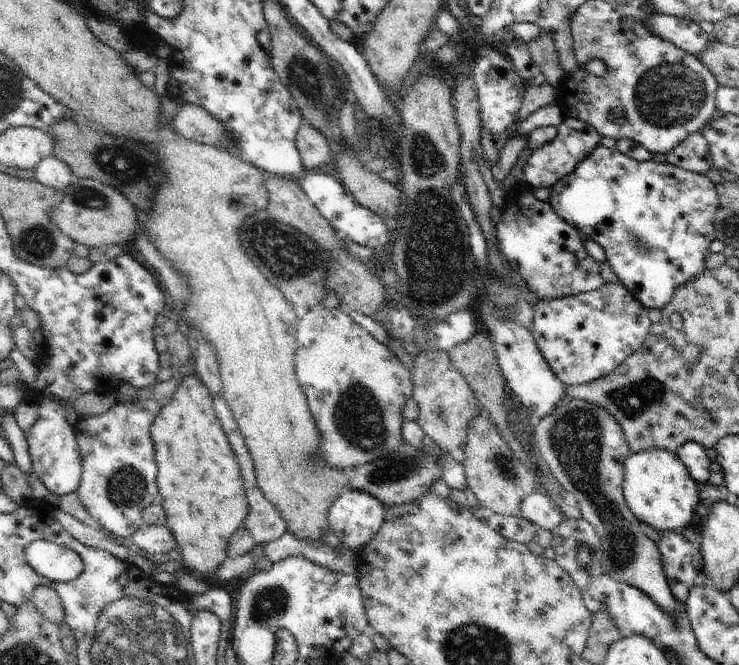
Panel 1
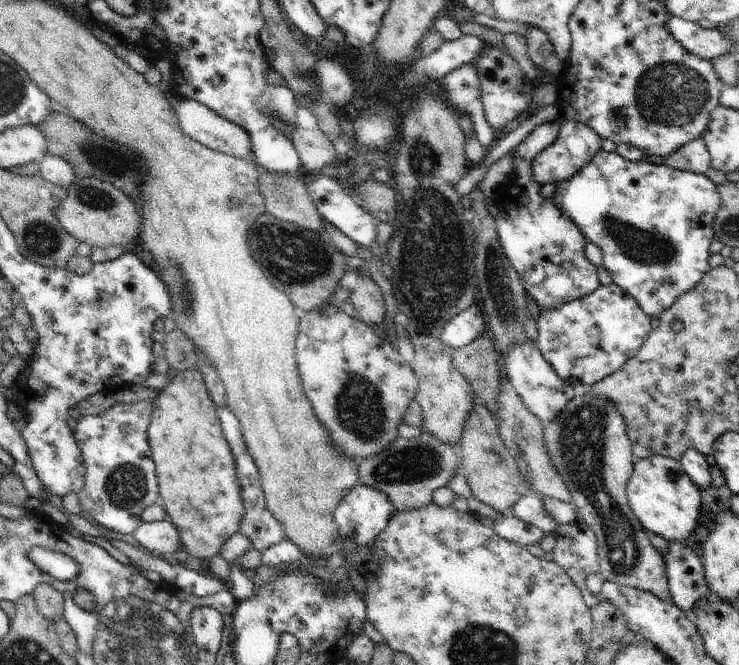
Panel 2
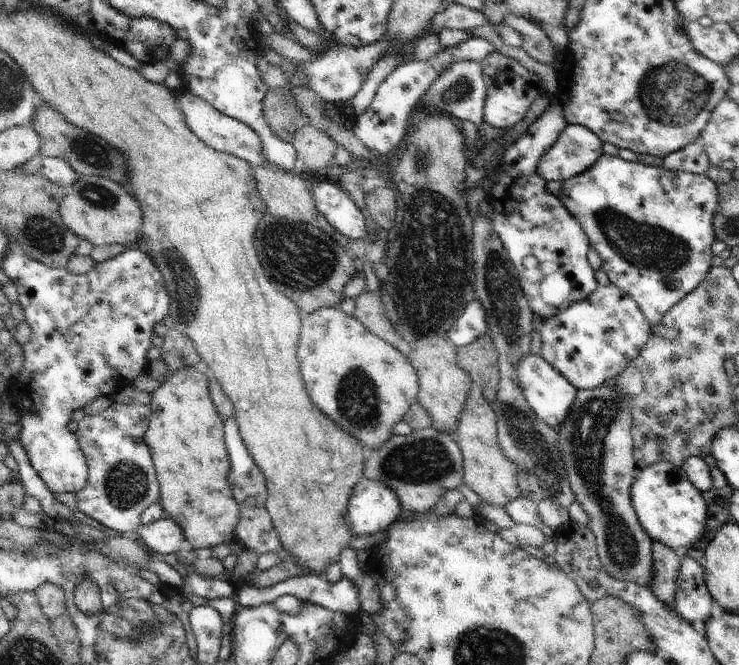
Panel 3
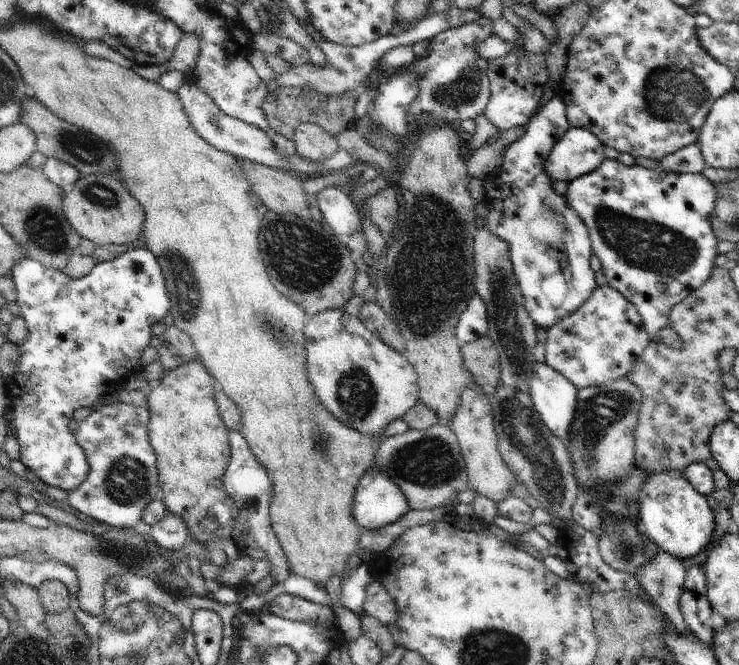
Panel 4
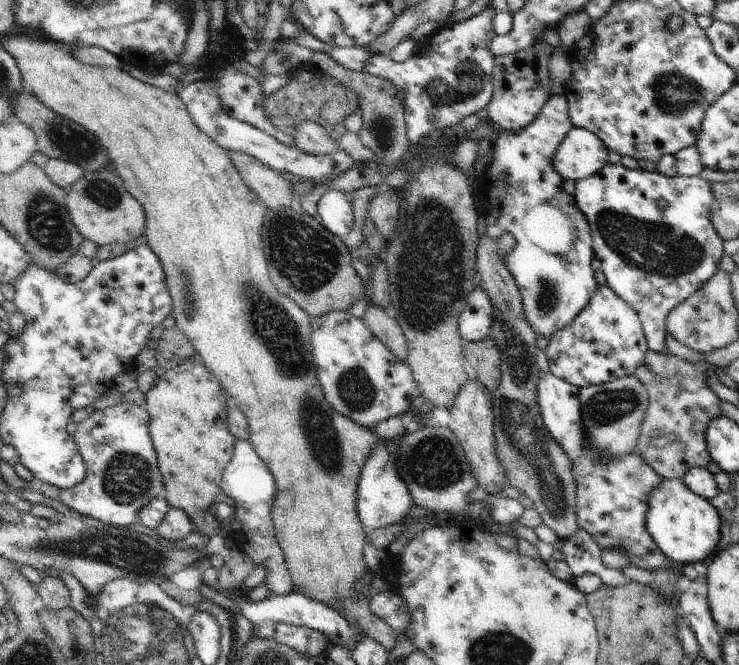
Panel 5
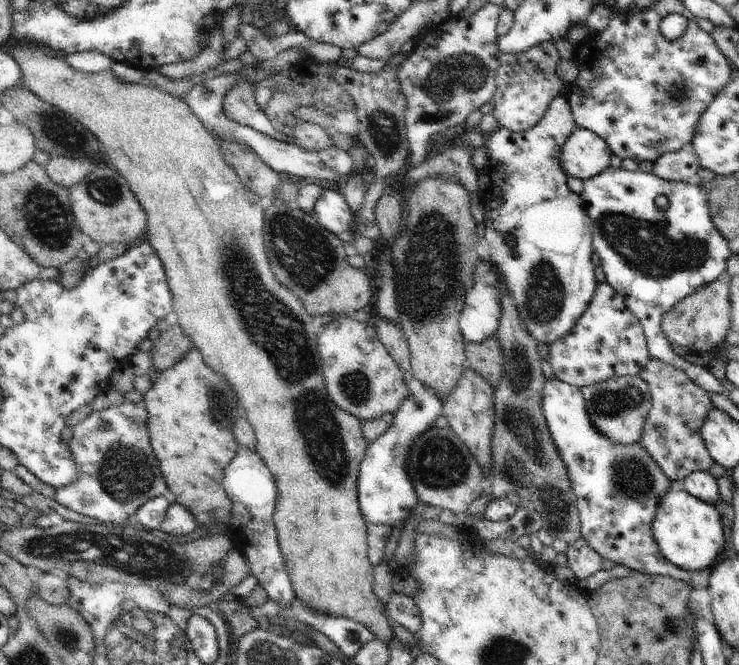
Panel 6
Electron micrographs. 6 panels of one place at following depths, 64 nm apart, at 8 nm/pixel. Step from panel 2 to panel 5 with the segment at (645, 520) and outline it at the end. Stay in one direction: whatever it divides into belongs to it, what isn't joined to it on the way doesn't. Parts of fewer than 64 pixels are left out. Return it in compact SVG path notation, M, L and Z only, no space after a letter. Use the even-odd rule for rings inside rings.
M664 479L648 500L646 530L668 560L680 566L703 562L716 554L720 541L720 518L709 500L692 492L680 479Z

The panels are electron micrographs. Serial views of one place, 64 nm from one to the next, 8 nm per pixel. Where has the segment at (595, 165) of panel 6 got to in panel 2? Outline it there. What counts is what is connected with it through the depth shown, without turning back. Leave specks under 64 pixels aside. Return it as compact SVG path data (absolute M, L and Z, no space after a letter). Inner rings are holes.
M564 122L559 130L559 135L544 152L536 155L532 162L532 180L540 186L554 184L572 178L576 172L580 172L588 162L592 162L595 154L601 149L602 138L586 124L577 122Z

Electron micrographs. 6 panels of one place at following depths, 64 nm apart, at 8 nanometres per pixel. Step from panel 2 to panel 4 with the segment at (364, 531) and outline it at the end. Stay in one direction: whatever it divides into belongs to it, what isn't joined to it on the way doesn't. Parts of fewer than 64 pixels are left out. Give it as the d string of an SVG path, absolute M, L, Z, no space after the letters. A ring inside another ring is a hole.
M372 465L358 483L352 514L363 530L376 530L396 522L410 510L400 486Z

